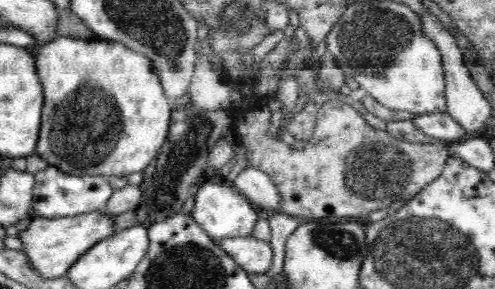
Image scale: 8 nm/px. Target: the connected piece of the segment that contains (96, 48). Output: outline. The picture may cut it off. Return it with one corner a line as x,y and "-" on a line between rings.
54,37
40,43
33,55
46,100
35,155
61,172
75,176
124,177
150,166
166,143
173,111
173,101
164,93
158,75
152,71
150,59
120,43
100,38

